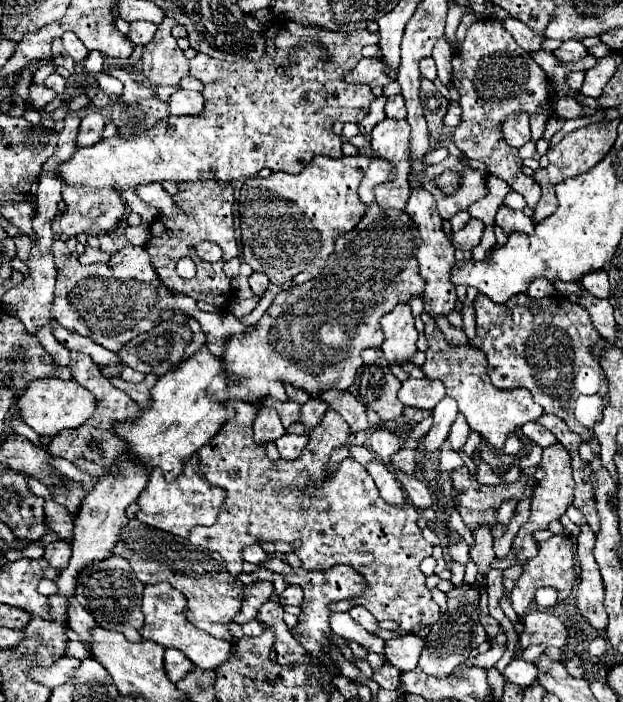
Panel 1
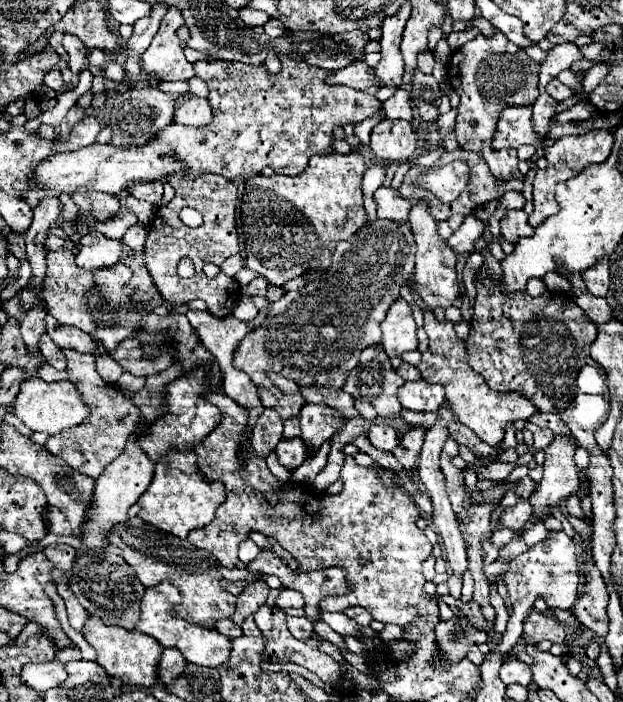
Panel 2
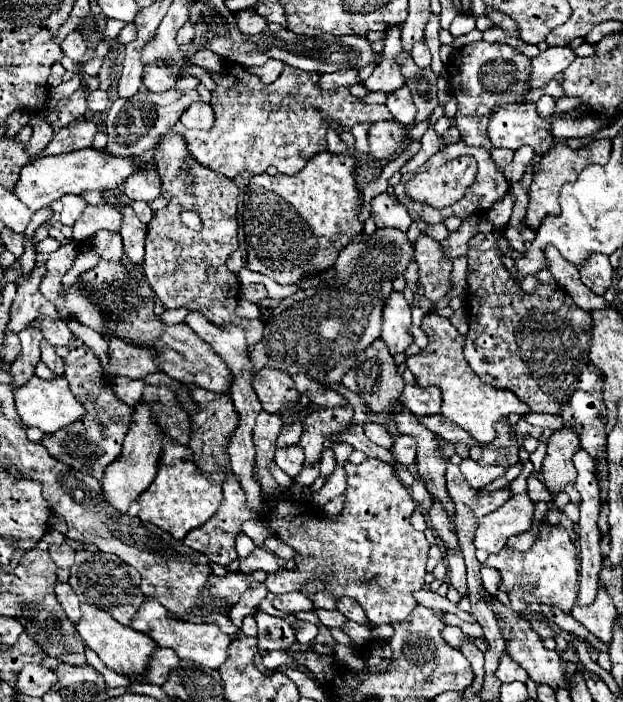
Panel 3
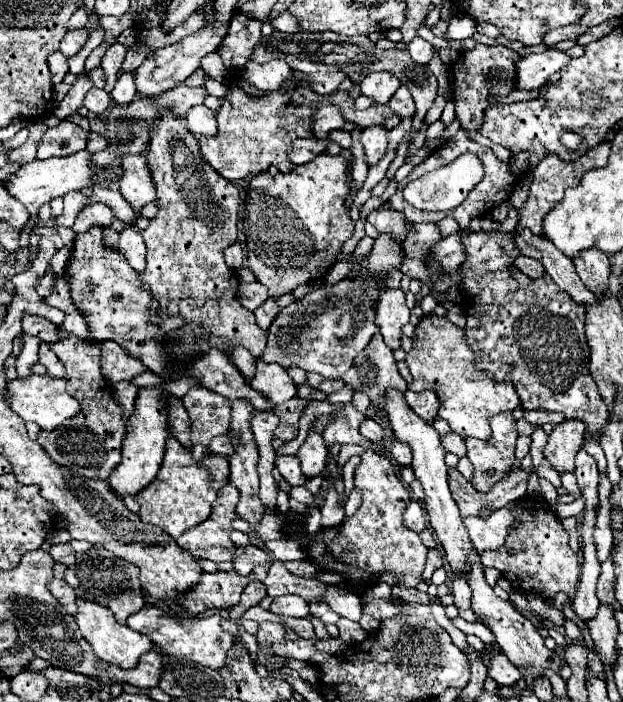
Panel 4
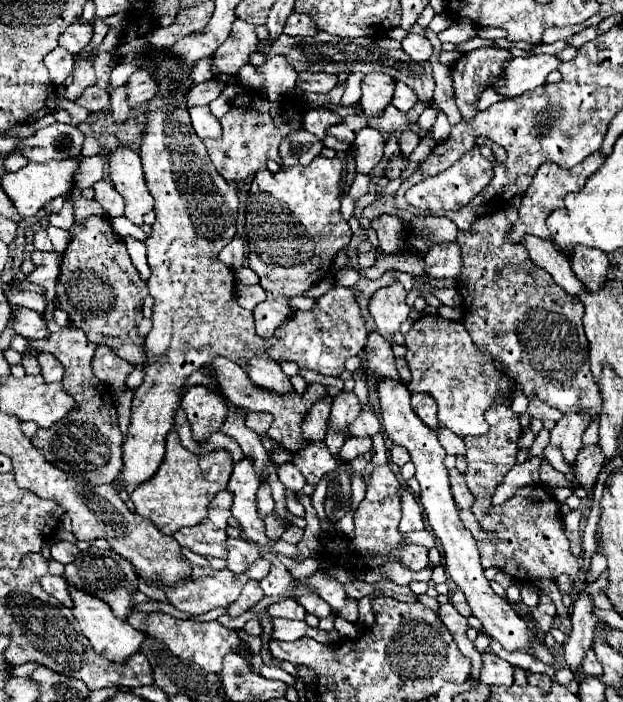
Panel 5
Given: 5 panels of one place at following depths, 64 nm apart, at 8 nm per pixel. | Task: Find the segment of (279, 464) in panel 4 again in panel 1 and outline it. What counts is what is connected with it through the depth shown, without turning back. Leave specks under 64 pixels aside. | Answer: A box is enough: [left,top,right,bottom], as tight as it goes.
[276,434,308,460]

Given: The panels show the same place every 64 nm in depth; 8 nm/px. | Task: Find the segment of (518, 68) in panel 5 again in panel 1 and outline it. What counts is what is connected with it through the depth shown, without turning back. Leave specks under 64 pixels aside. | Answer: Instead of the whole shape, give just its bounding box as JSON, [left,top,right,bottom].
[554,40,588,62]

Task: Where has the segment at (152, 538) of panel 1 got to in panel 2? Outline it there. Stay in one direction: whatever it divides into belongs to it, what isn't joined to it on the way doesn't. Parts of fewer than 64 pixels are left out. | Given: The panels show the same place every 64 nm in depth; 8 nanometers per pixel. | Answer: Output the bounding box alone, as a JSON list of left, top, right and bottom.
[106,518,238,630]

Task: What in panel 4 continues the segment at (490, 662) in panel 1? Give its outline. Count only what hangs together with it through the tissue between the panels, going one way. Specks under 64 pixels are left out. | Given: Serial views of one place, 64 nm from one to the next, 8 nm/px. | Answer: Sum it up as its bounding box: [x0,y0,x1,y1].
[482,496,580,600]

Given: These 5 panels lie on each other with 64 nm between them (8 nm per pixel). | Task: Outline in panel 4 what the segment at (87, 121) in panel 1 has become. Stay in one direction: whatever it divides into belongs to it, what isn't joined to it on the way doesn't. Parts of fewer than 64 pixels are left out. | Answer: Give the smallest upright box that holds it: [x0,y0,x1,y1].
[36,122,88,158]

